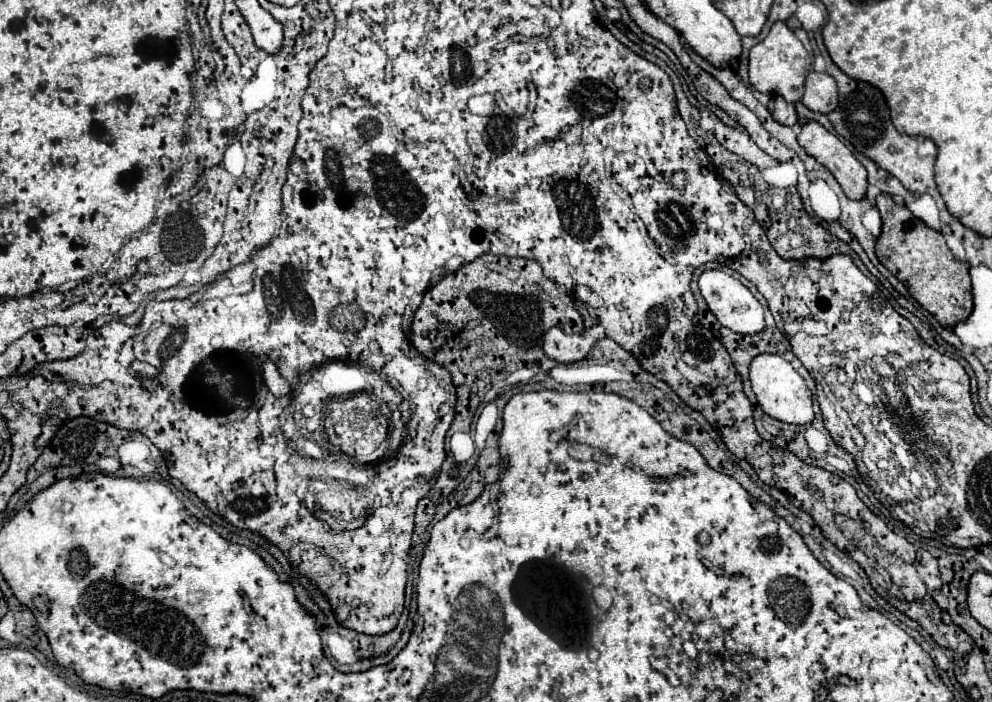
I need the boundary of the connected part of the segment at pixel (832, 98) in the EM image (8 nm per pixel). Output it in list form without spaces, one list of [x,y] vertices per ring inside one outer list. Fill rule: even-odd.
[[[810,72],[804,84],[806,92],[802,96],[802,104],[820,114],[830,114],[838,106],[838,92],[836,92],[836,82],[832,76],[826,72]]]

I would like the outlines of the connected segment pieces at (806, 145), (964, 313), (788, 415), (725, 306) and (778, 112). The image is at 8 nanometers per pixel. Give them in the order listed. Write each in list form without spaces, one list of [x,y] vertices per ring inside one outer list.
[[[808,122],[798,134],[798,144],[810,154],[816,162],[832,172],[832,176],[842,186],[844,194],[852,200],[866,196],[868,174],[866,168],[852,156],[852,152],[824,126],[818,122]]]
[[[880,194],[876,208],[882,216],[882,234],[876,240],[878,260],[906,284],[910,296],[924,306],[944,328],[954,328],[958,322],[968,320],[972,314],[972,284],[968,264],[958,260],[940,232],[928,228],[904,204],[894,202],[890,196]]]
[[[758,354],[750,364],[750,382],[752,390],[758,398],[760,408],[786,424],[808,424],[814,420],[812,412],[812,394],[808,386],[804,384],[804,378],[792,368],[790,362],[786,362],[778,354]]]
[[[706,270],[698,278],[698,286],[700,286],[702,298],[706,300],[708,308],[720,320],[722,326],[738,334],[756,334],[764,328],[764,310],[760,302],[752,296],[752,292],[740,280],[728,276],[722,270]]]
[[[776,96],[776,98],[772,100],[770,110],[772,110],[772,116],[774,116],[780,124],[784,124],[784,126],[794,126],[794,124],[798,122],[794,104],[788,104],[788,102],[786,102],[784,98],[780,98],[780,96]]]

